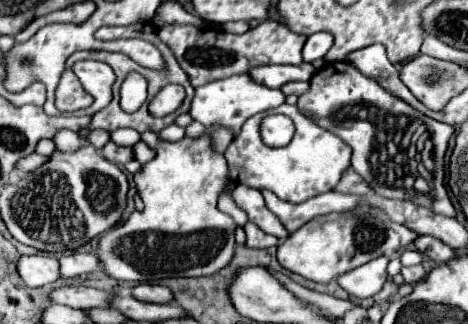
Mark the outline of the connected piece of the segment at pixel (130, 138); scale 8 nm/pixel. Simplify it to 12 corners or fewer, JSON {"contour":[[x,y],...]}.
{"contour":[[117,128],[111,140],[119,146],[135,146],[141,135],[131,128]]}

